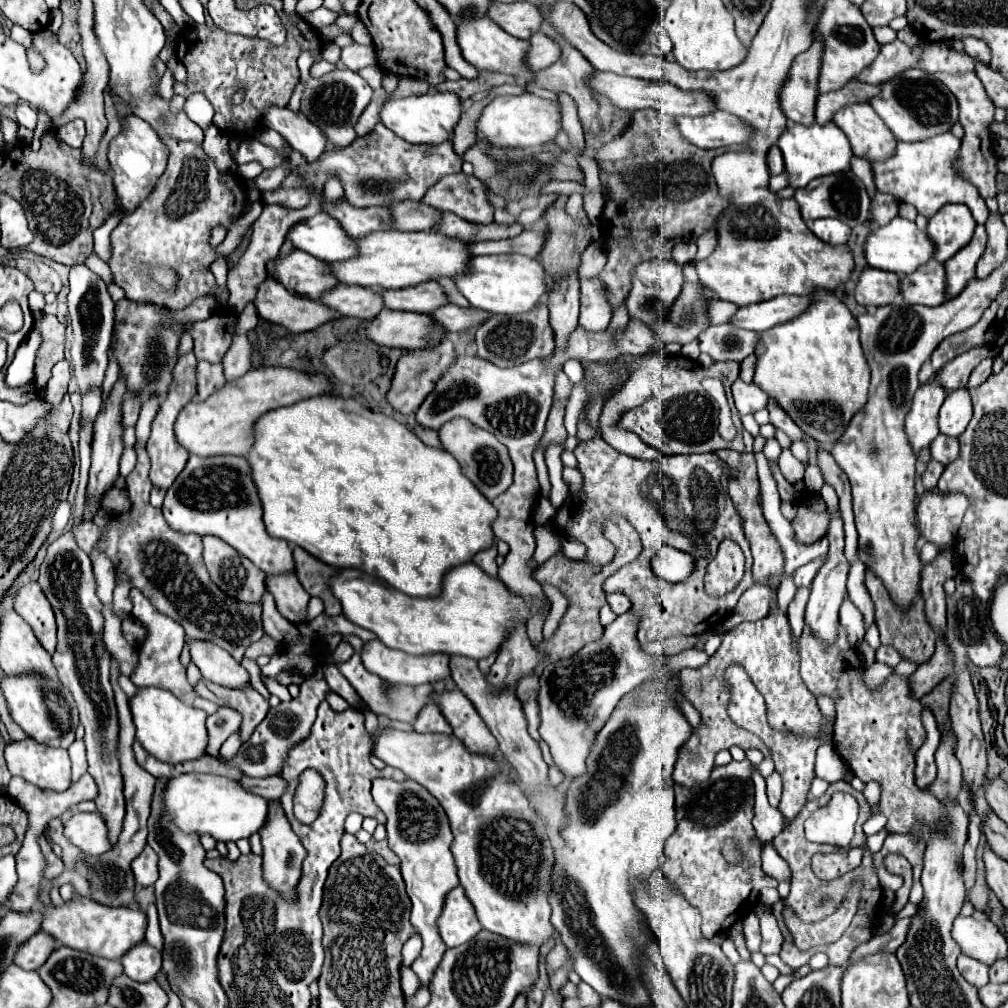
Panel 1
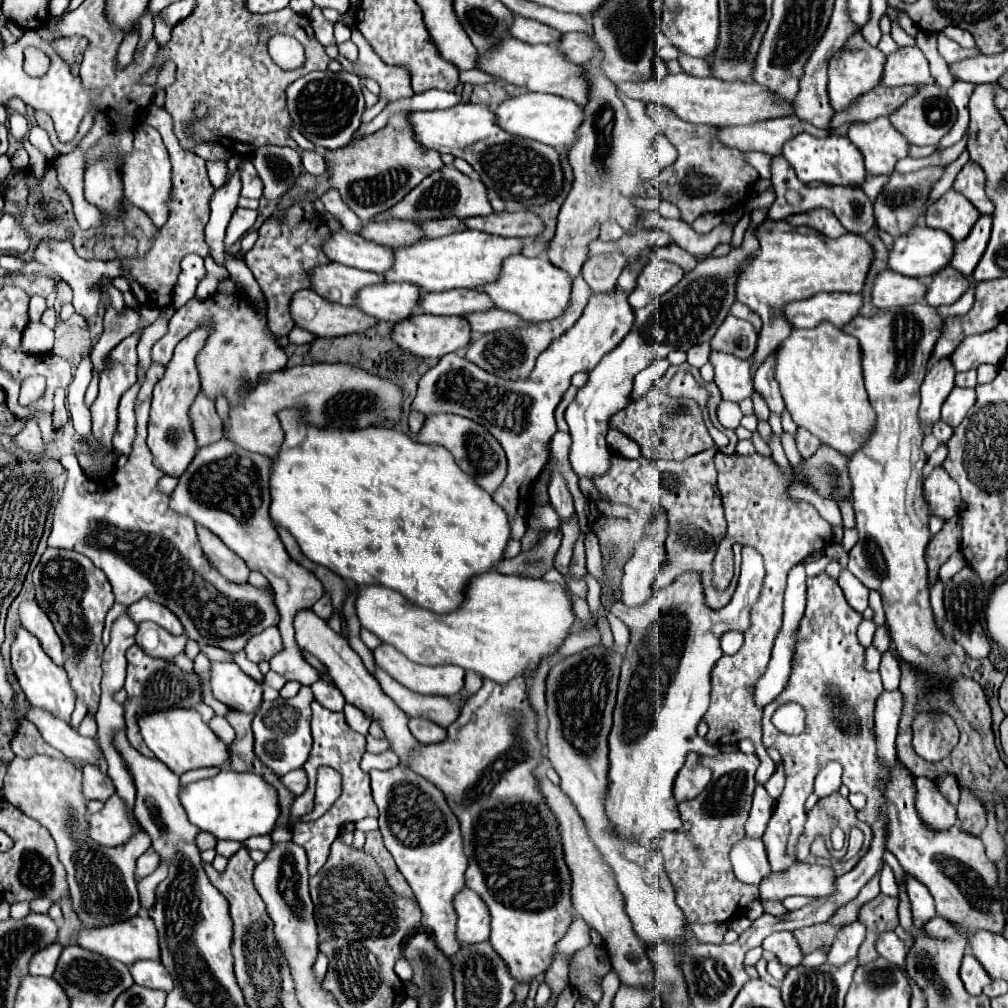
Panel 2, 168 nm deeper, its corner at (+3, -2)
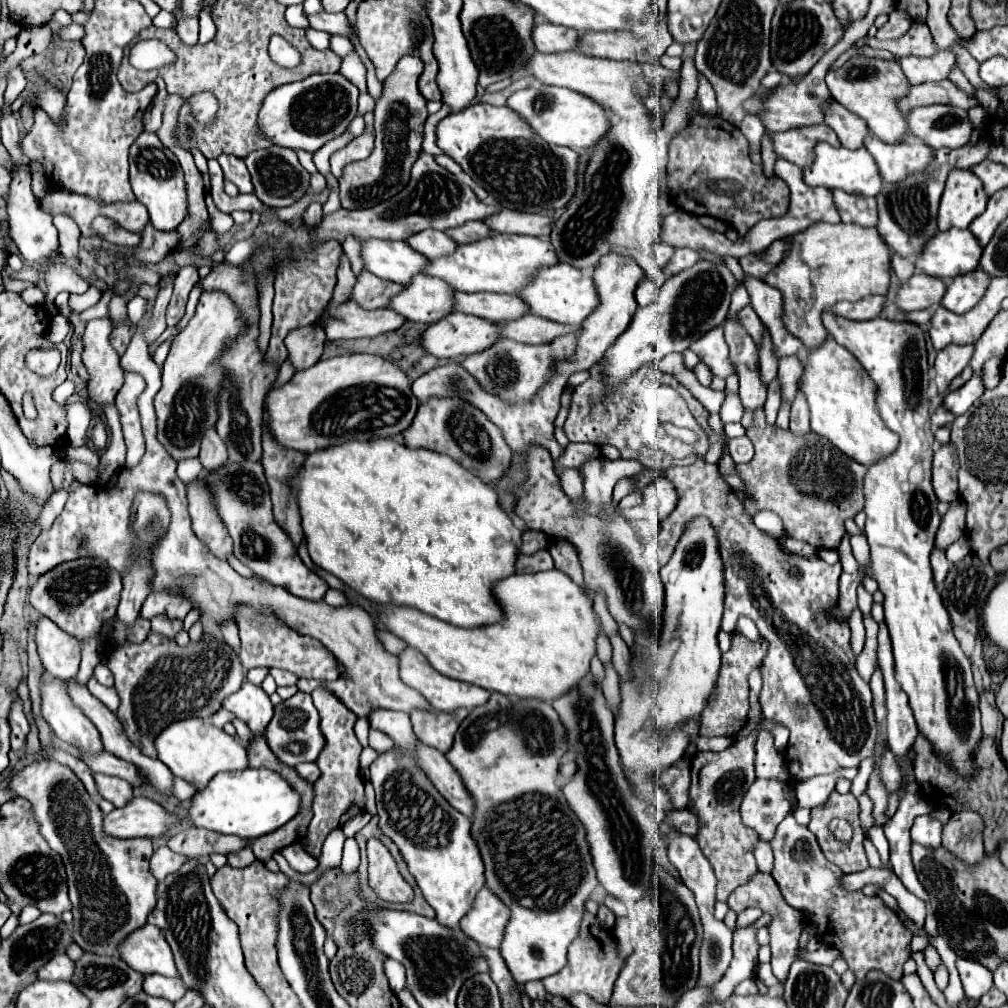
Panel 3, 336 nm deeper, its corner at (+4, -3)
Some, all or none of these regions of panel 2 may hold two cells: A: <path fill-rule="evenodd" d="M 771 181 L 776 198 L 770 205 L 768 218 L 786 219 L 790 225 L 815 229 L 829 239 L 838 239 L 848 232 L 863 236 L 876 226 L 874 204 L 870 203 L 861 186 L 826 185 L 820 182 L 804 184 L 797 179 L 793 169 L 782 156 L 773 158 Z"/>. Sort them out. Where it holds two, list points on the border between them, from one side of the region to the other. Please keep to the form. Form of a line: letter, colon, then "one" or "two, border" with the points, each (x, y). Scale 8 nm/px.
A: two, border (785, 218), (799, 212), (807, 212), (814, 208), (822, 207), (830, 211), (848, 231)

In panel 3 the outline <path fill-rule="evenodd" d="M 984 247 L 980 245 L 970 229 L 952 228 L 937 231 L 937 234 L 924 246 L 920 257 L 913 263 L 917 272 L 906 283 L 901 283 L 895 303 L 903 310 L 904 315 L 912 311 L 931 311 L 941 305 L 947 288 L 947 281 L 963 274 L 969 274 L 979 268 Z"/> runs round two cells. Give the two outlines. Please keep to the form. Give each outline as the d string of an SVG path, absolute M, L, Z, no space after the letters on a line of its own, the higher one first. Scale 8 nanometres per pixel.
M970 229L938 230L913 264L918 272L950 281L979 268L983 250Z
M915 272L906 283L901 283L895 303L904 315L912 311L931 311L941 305L947 281L921 272Z

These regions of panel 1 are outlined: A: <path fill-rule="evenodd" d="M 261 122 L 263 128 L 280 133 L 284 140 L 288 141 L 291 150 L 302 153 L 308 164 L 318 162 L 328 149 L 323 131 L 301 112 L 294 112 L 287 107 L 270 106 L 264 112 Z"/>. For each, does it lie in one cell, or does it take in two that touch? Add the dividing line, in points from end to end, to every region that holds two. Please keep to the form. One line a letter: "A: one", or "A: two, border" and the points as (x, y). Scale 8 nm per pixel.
A: one

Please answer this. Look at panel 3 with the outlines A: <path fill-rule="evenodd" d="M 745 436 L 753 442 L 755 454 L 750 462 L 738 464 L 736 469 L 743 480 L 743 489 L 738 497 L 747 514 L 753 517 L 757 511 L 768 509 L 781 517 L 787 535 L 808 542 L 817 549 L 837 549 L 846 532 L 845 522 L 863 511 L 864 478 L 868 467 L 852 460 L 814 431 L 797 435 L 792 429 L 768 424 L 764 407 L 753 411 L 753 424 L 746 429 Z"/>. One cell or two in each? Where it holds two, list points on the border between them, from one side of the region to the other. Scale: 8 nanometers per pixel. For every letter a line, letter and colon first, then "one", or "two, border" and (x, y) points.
A: one

